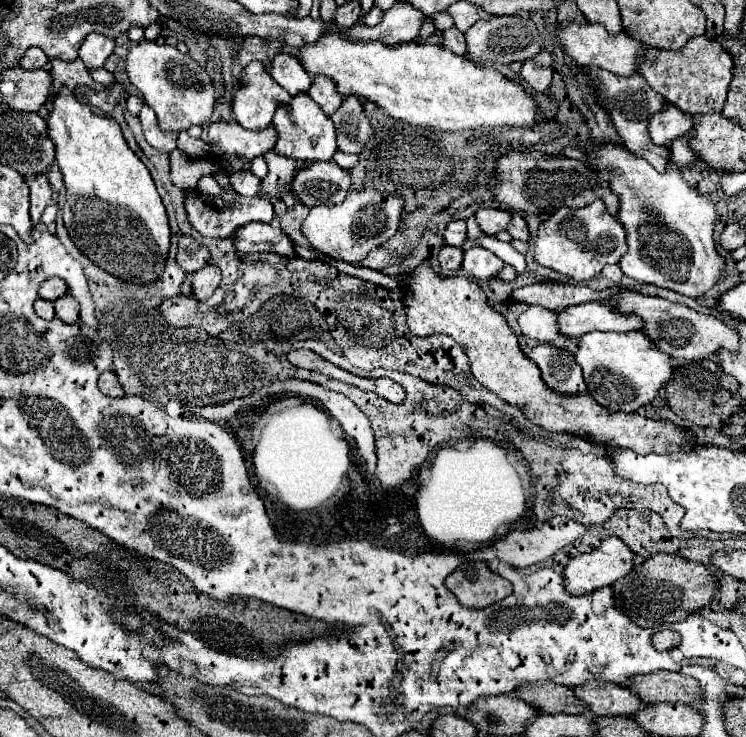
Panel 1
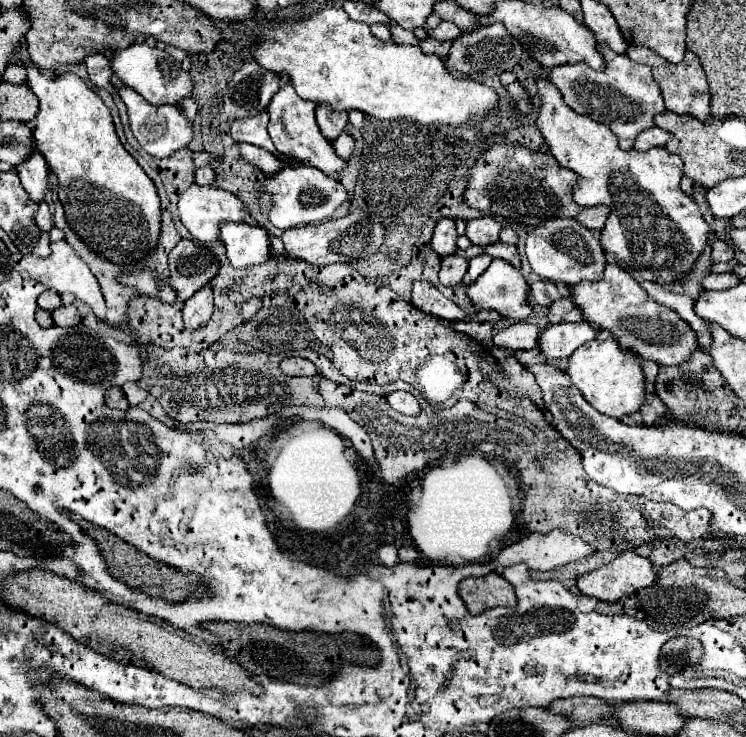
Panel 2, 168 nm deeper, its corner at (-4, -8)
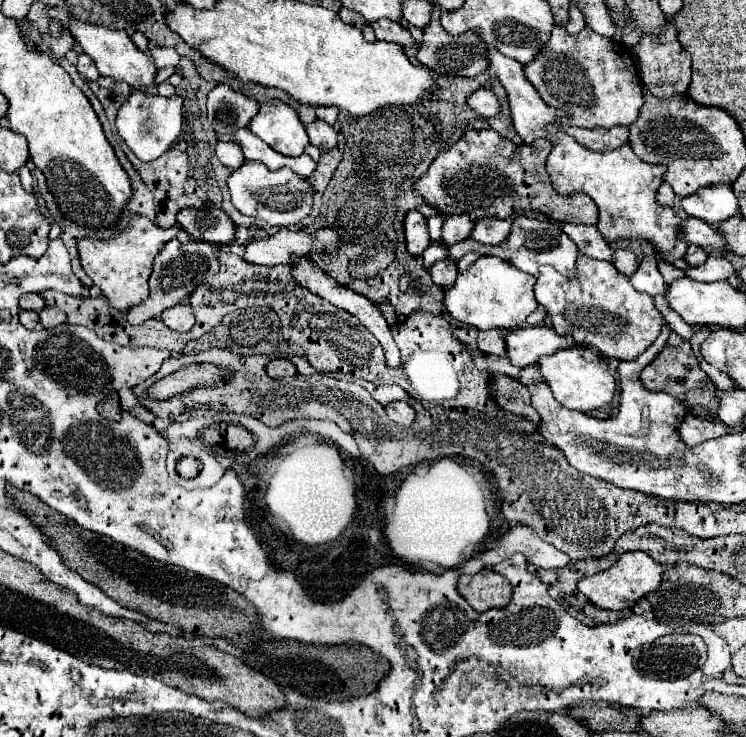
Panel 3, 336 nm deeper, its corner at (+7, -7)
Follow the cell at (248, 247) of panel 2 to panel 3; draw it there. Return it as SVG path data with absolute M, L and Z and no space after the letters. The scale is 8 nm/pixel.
M203 205L199 209L181 209L177 213L177 223L191 239L209 241L215 245L229 243L235 237L235 223L215 205Z

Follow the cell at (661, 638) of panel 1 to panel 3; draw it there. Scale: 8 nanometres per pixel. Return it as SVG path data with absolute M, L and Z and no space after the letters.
M679 633L679 635L659 637L653 643L647 643L643 647L639 647L635 651L633 663L635 663L635 669L643 677L649 677L649 679L677 679L677 677L685 677L687 673L693 673L693 671L701 669L705 665L705 659L707 659L707 647L705 647L705 641L699 635Z

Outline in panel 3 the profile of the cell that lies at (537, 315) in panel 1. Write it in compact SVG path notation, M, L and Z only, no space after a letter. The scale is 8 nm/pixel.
M489 329L481 331L477 337L477 347L485 355L505 355L505 331L501 329Z

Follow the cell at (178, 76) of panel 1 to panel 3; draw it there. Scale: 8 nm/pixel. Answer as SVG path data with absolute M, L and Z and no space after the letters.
M73 17L69 23L69 31L71 31L73 39L81 45L83 53L87 53L95 61L101 75L111 77L115 81L125 81L135 89L145 87L145 85L153 85L155 73L157 73L153 57L149 53L139 51L125 31L115 31L115 29L105 27L105 25L91 25L91 23L73 19Z

